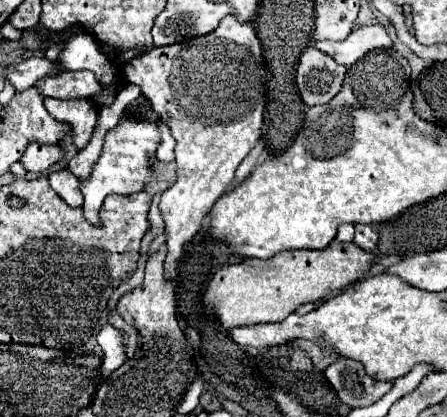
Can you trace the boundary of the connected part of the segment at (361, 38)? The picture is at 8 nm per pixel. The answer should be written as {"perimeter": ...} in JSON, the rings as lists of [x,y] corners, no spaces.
{"perimeter":[[[372,24],[352,30],[346,40],[318,40],[314,42],[314,46],[336,58],[336,62],[342,62],[342,66],[352,66],[374,48],[390,48],[392,40],[382,24]]]}

